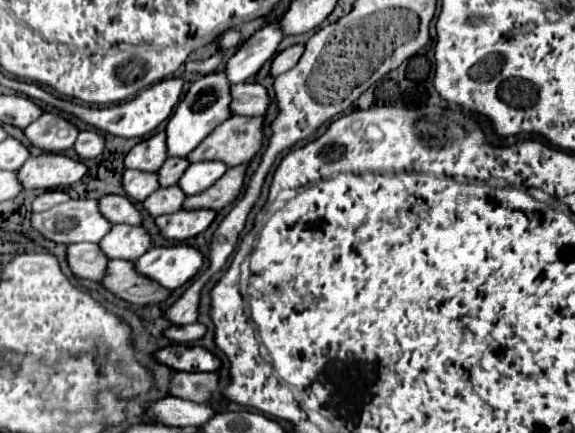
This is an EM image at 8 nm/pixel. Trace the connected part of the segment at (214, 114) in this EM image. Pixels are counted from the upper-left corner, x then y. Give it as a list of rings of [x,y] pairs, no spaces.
[[[216,72],[210,76],[200,78],[194,82],[188,90],[188,94],[182,98],[182,102],[176,106],[172,118],[168,120],[164,132],[166,132],[166,148],[168,148],[168,158],[172,156],[186,156],[192,152],[218,124],[228,120],[232,116],[230,112],[230,82],[226,80],[224,72]]]

